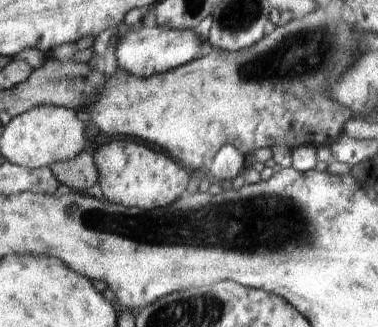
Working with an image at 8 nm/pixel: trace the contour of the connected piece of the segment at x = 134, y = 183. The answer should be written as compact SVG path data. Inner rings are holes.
M113 139L107 147L95 150L94 156L99 166L99 187L104 198L122 206L146 210L164 208L175 203L189 183L189 175L179 163L163 155L163 152L155 151L155 148L147 147L147 144Z

